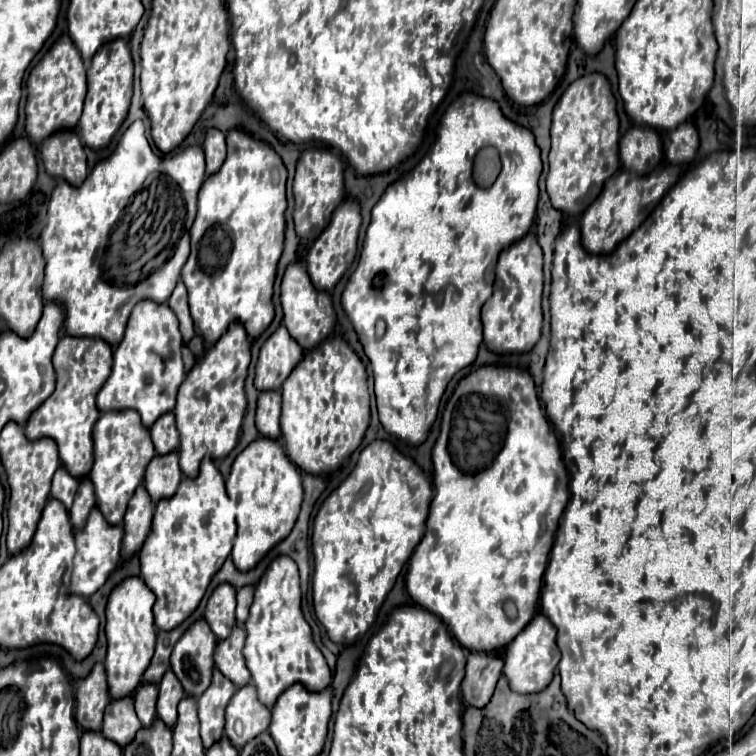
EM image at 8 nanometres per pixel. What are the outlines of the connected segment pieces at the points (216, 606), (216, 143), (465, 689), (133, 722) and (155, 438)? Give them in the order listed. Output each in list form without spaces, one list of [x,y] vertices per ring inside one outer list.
[[[220,584],[212,592],[204,612],[204,618],[218,640],[228,638],[228,634],[232,632],[232,626],[236,626],[234,608],[236,608],[236,588],[228,584]]]
[[[216,128],[208,130],[206,140],[204,140],[204,154],[206,154],[206,174],[212,176],[224,164],[224,158],[226,158],[226,134],[216,130]]]
[[[470,652],[466,664],[466,676],[462,680],[462,700],[468,706],[484,708],[496,688],[496,682],[502,674],[504,662],[496,654]]]
[[[130,696],[120,700],[110,700],[104,712],[104,724],[102,724],[102,736],[116,742],[120,748],[128,746],[132,738],[136,736],[136,730],[140,730],[140,720],[134,712],[134,700]]]
[[[172,412],[160,416],[154,422],[154,426],[150,428],[150,434],[152,434],[152,442],[154,442],[154,448],[156,448],[158,454],[170,454],[180,444],[180,436],[178,436],[178,430],[176,430]]]

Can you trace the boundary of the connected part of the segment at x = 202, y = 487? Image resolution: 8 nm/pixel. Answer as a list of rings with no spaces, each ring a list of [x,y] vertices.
[[[204,458],[198,478],[182,478],[176,494],[156,504],[152,532],[140,550],[142,580],[156,594],[154,624],[158,626],[158,630],[166,630],[166,632],[174,630],[198,608],[212,576],[216,574],[216,570],[220,570],[224,560],[230,556],[234,538],[236,538],[236,506],[234,502],[230,502],[226,494],[224,478],[218,472],[214,460]]]

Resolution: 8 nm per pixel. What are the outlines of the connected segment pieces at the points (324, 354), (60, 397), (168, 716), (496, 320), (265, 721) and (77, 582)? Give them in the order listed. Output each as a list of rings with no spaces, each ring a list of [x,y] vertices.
[[[328,338],[316,350],[304,352],[304,358],[282,386],[280,428],[290,462],[314,476],[330,474],[360,446],[368,424],[366,368],[348,342]]]
[[[62,336],[56,346],[52,364],[56,372],[56,390],[38,410],[32,412],[24,434],[28,440],[52,438],[58,446],[62,466],[74,478],[84,478],[92,470],[92,428],[100,418],[100,410],[96,408],[96,394],[112,372],[112,348],[98,338]]]
[[[168,670],[162,678],[162,682],[158,684],[158,704],[156,704],[156,710],[158,710],[158,718],[168,726],[168,728],[174,728],[176,724],[176,706],[178,702],[184,698],[184,688],[180,686],[178,678],[172,674],[172,670]]]
[[[534,234],[524,236],[506,248],[496,264],[494,294],[482,308],[484,344],[494,354],[530,352],[540,338],[542,330],[542,248]]]
[[[252,684],[236,690],[226,706],[226,726],[224,734],[236,746],[244,748],[244,742],[256,738],[256,734],[266,732],[270,726],[270,710],[256,698],[256,688]]]
[[[98,508],[90,512],[86,526],[80,532],[76,532],[76,556],[74,556],[74,570],[72,570],[68,594],[88,598],[108,580],[112,570],[120,564],[122,538],[124,538],[122,526],[110,526]]]

